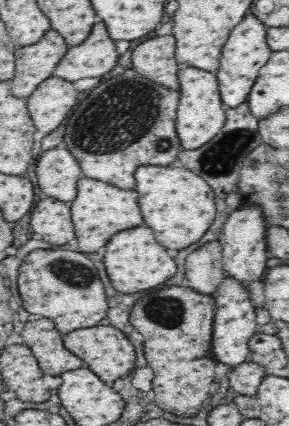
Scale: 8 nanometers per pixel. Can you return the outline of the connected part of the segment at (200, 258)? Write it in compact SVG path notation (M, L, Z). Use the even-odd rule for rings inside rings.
M211 241L187 257L185 263L188 286L205 294L211 294L227 278L227 272L221 268L222 244Z

